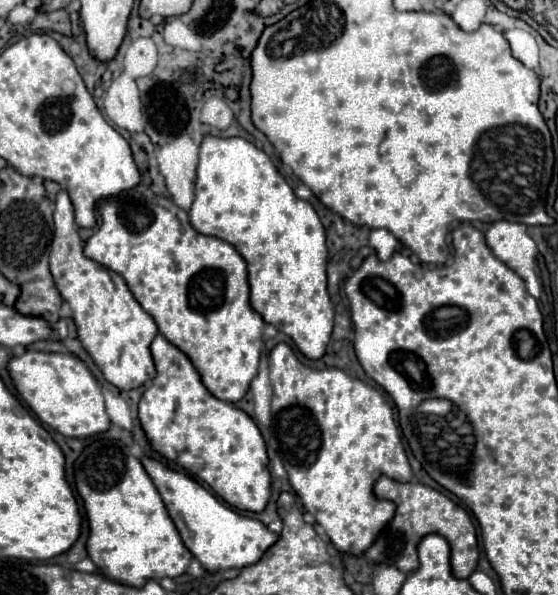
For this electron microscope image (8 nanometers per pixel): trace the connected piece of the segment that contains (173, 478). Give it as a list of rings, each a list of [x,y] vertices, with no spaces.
[[[142,459],[142,465],[146,467],[146,473],[154,481],[156,489],[160,491],[160,497],[162,497],[184,545],[190,549],[194,559],[198,563],[202,563],[202,567],[206,571],[216,573],[216,571],[224,571],[224,569],[232,569],[232,567],[242,569],[246,565],[252,565],[278,539],[278,535],[270,533],[266,529],[266,525],[262,525],[256,519],[236,513],[232,507],[224,505],[210,491],[206,491],[202,485],[198,485],[192,477],[172,471],[156,459]]]

